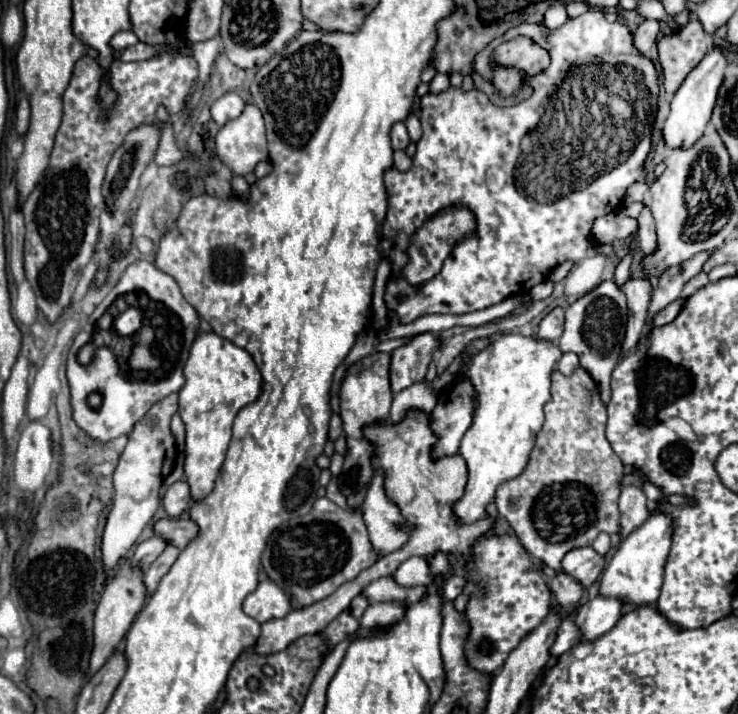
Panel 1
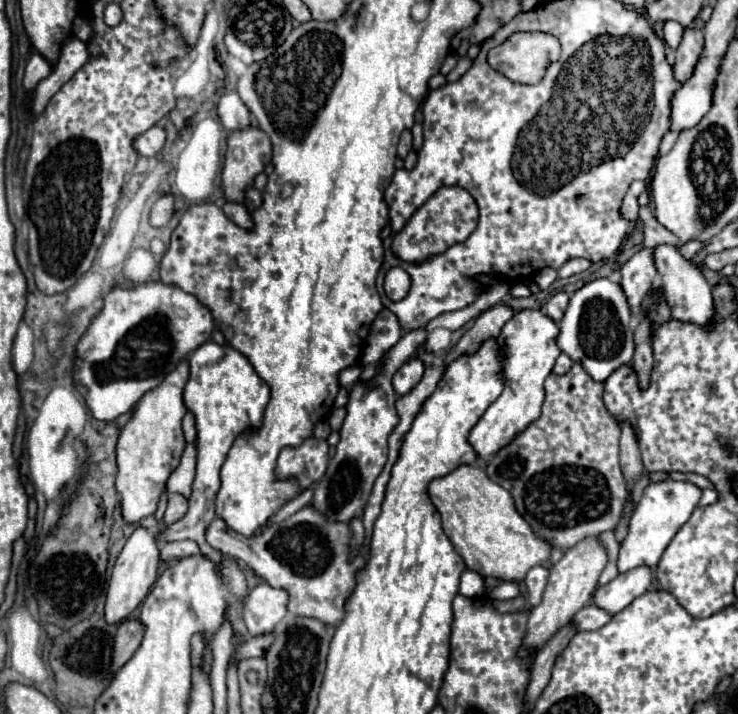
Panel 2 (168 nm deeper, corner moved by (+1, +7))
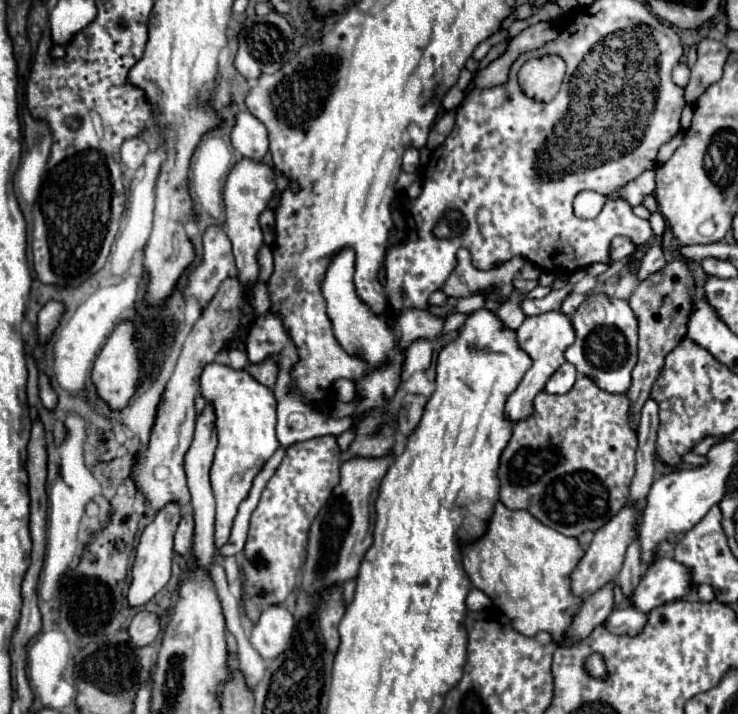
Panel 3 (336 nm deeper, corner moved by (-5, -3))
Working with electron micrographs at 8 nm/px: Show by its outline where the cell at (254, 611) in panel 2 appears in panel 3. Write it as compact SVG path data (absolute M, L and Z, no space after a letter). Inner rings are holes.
M273 604L267 606L259 620L251 628L251 646L263 658L277 658L289 644L293 634L293 616L291 612L281 606Z

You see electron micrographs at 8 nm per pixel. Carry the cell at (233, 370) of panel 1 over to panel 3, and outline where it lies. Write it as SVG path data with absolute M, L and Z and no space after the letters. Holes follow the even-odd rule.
M211 362L201 374L201 396L215 410L215 430L217 430L217 450L211 466L211 488L217 502L215 514L215 548L221 548L233 526L233 518L241 500L247 496L255 474L277 450L279 442L275 436L277 424L277 400L273 390L259 384L247 370L235 370L227 364Z

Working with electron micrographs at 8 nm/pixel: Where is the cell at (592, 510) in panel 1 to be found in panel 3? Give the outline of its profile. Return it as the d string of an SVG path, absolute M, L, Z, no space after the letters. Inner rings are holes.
M583 374L577 376L575 386L567 394L541 392L535 398L535 414L529 420L513 426L513 436L505 446L497 470L501 482L499 500L507 508L525 508L541 524L577 538L583 532L597 532L629 500L629 484L635 474L637 436L627 426L629 402L625 394L607 394Z

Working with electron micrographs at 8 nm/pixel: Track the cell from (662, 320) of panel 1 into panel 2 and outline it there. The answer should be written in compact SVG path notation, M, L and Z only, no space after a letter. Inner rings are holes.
M661 244L655 248L655 264L661 278L661 286L667 298L667 304L671 306L673 318L679 322L691 322L697 326L713 326L715 320L715 304L711 296L711 286L703 278L697 266L693 266L689 260L685 260L675 246Z

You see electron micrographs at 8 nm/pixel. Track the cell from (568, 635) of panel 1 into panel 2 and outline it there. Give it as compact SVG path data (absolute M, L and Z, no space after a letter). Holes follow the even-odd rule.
M585 606L573 616L573 620L579 624L579 630L599 630L611 620L611 614L597 606Z

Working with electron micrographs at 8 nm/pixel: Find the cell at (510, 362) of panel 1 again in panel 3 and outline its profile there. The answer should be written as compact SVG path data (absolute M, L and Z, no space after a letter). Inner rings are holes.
M545 312L545 314L539 314L539 316L529 316L517 328L515 334L517 334L519 348L533 360L533 364L525 372L519 388L505 402L505 420L509 420L511 424L527 420L527 418L533 416L533 400L535 400L535 396L545 388L545 384L549 382L553 372L565 362L563 352L575 340L575 332L573 332L571 320L563 312Z

